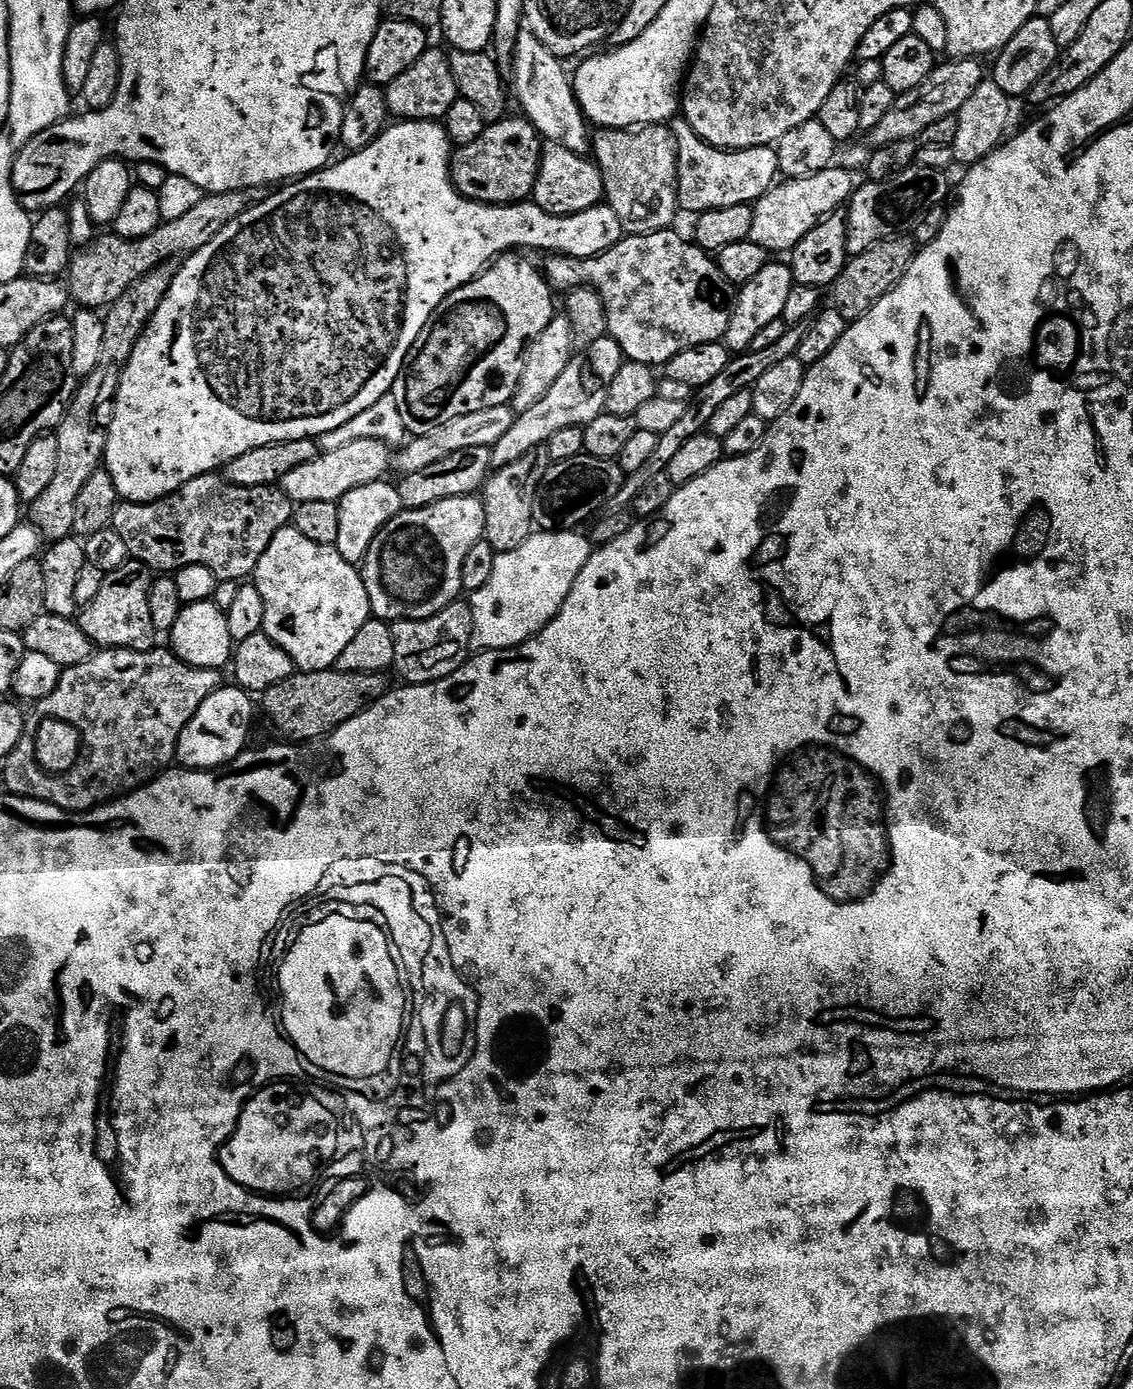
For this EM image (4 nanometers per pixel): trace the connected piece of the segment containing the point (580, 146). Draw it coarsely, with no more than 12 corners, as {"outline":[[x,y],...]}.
{"outline":[[531,31],[516,39],[514,96],[549,144],[590,152],[565,61]]}

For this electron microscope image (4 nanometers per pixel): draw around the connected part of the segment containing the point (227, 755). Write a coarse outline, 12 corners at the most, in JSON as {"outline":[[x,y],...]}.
{"outline":[[221,686],[176,747],[188,770],[219,770],[245,751],[253,697]]}

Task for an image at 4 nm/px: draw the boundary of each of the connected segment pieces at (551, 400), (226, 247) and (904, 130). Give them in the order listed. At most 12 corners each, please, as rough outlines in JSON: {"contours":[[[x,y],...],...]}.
{"contours":[[[609,335],[577,351],[546,398],[491,448],[493,469],[606,411],[625,363]],[[401,120],[179,265],[103,467],[149,504],[391,393],[497,256],[604,202],[479,204]],[[979,59],[937,63],[867,133],[869,145],[916,140],[985,83]]]}

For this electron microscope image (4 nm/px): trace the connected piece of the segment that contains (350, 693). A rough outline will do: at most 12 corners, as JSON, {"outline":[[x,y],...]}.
{"outline":[[302,672],[262,693],[268,720],[311,742],[390,691],[383,672]]}

